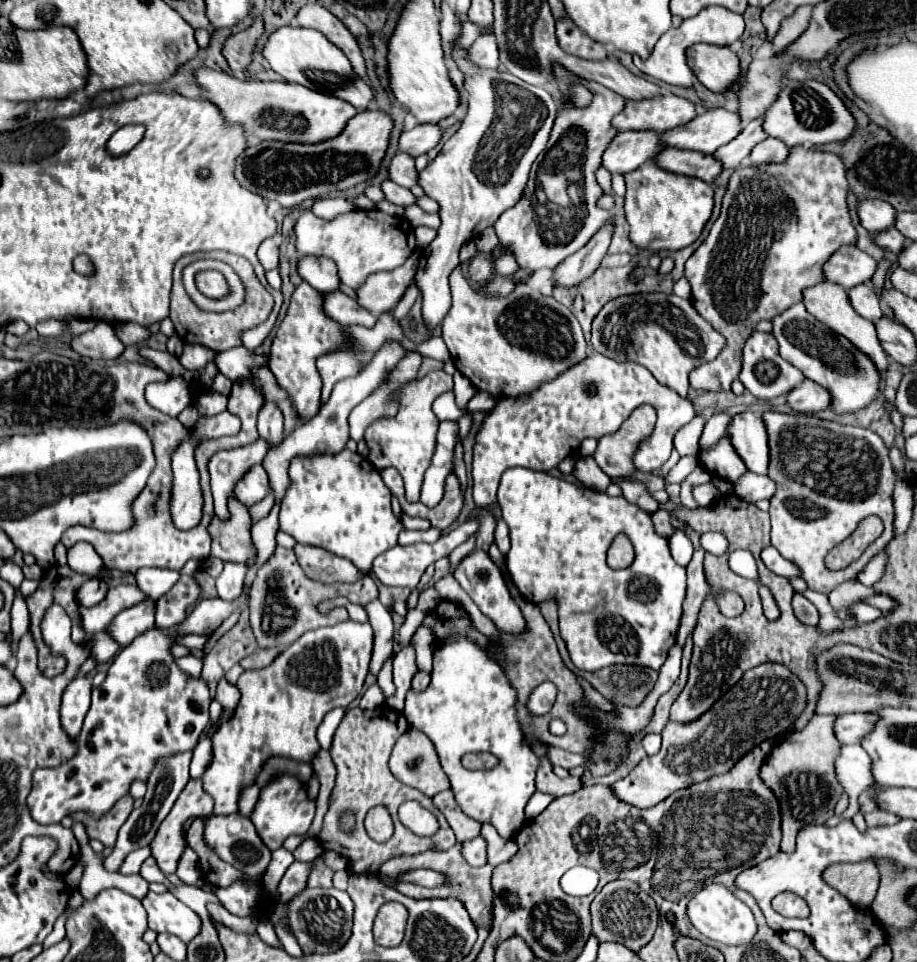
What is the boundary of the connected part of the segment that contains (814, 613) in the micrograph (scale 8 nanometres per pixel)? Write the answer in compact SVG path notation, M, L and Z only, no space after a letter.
M794 592L794 600L792 600L792 606L794 606L794 614L802 620L802 622L806 622L806 624L818 624L818 618L820 618L820 614L818 614L818 610L816 610L816 606L804 596L804 594L800 594L800 592Z

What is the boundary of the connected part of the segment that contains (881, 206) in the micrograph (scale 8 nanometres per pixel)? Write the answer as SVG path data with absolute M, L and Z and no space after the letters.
M860 200L858 218L868 232L882 232L894 224L896 210L882 200Z

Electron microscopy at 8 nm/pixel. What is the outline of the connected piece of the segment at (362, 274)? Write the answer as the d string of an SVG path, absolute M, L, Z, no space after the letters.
M310 210L304 214L310 216L300 216L294 226L298 256L314 254L334 260L340 280L350 288L358 286L358 282L364 282L372 272L394 270L402 266L416 248L414 228L410 222L398 216L388 216L380 210L352 210L332 220L318 218Z

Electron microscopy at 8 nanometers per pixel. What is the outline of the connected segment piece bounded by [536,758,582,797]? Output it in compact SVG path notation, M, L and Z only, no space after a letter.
M542 758L542 764L536 774L536 790L538 792L553 794L556 797L572 794L582 787L580 778L558 778L552 772L552 766L546 758Z

